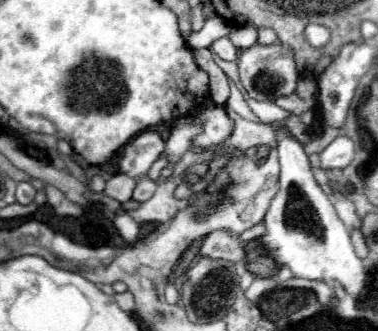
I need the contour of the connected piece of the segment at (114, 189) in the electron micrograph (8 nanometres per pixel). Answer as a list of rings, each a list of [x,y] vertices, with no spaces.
[[[113,175],[107,183],[105,183],[105,193],[111,197],[111,199],[117,199],[121,203],[129,201],[131,195],[133,195],[133,189],[135,189],[135,179],[133,177],[123,177],[123,175]]]

